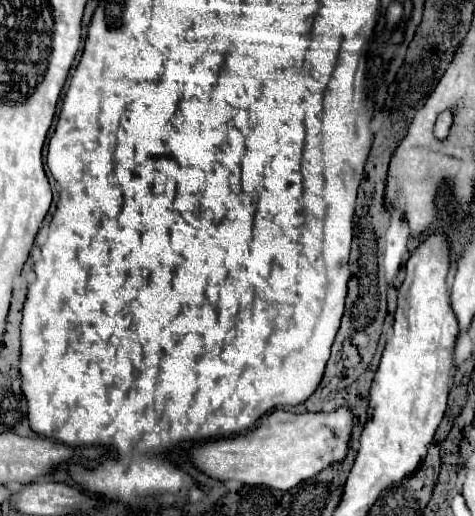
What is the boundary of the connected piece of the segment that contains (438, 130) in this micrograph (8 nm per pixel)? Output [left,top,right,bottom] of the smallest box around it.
[435,110,453,140]

